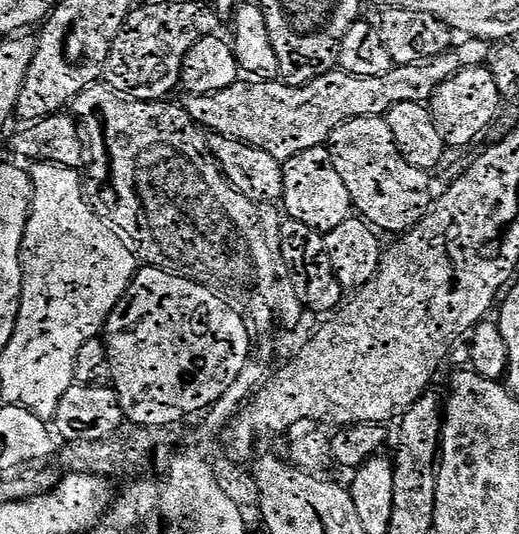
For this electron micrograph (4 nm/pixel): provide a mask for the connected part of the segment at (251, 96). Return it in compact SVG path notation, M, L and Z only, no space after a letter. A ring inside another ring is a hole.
M457 49L445 50L440 56L431 58L429 62L416 62L413 66L395 66L384 76L356 76L347 70L337 68L319 78L314 78L306 86L290 86L281 80L259 82L257 80L239 80L215 94L195 94L187 97L184 109L190 115L191 122L203 131L222 134L225 138L235 138L257 150L268 152L277 162L285 164L289 158L296 156L308 148L325 145L330 133L350 118L372 118L384 116L396 104L405 102L429 103L430 97L440 84L444 84L460 69Z

